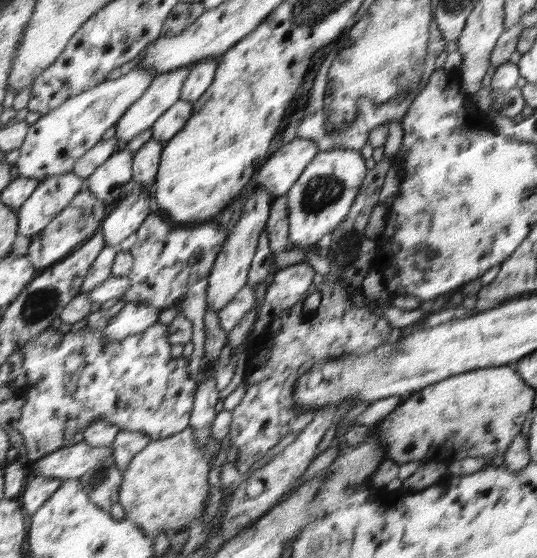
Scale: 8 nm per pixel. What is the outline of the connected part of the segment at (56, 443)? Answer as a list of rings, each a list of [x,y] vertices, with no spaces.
[[[154,323],[145,331],[121,341],[106,339],[106,333],[105,329],[86,326],[77,333],[63,334],[51,327],[25,347],[20,347],[29,382],[21,391],[28,391],[28,399],[17,428],[25,437],[31,464],[67,447],[75,435],[99,420],[110,421],[120,430],[141,431],[152,440],[170,438],[190,425],[199,381],[188,376],[187,358],[171,357],[170,327]]]

